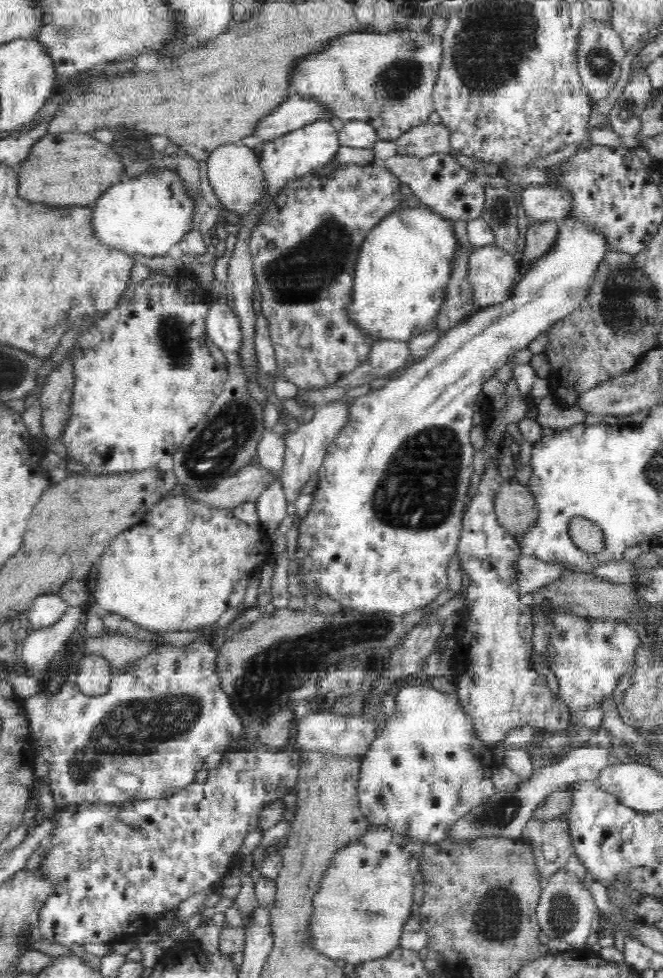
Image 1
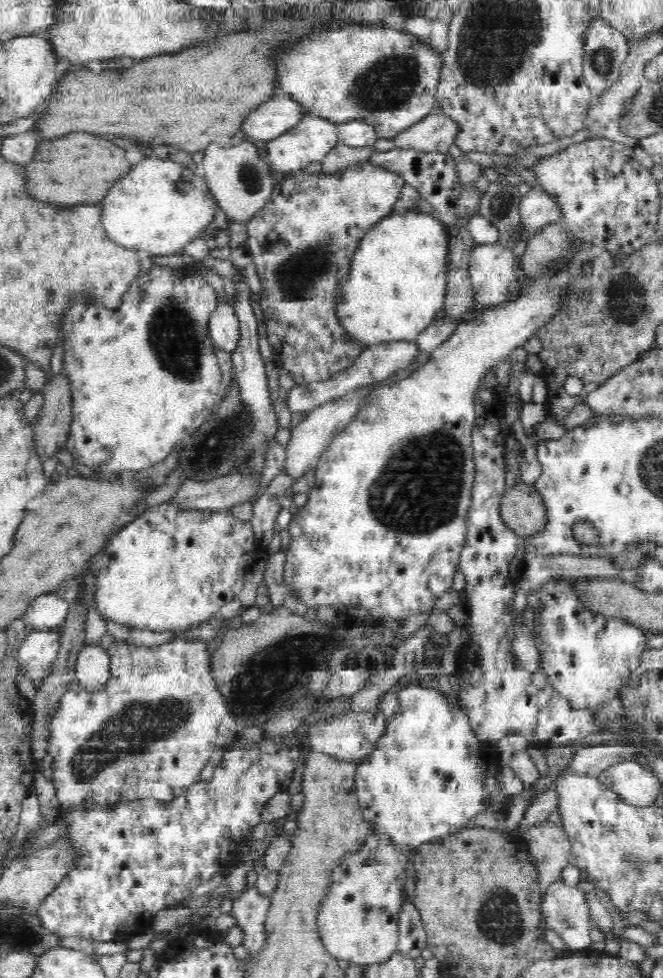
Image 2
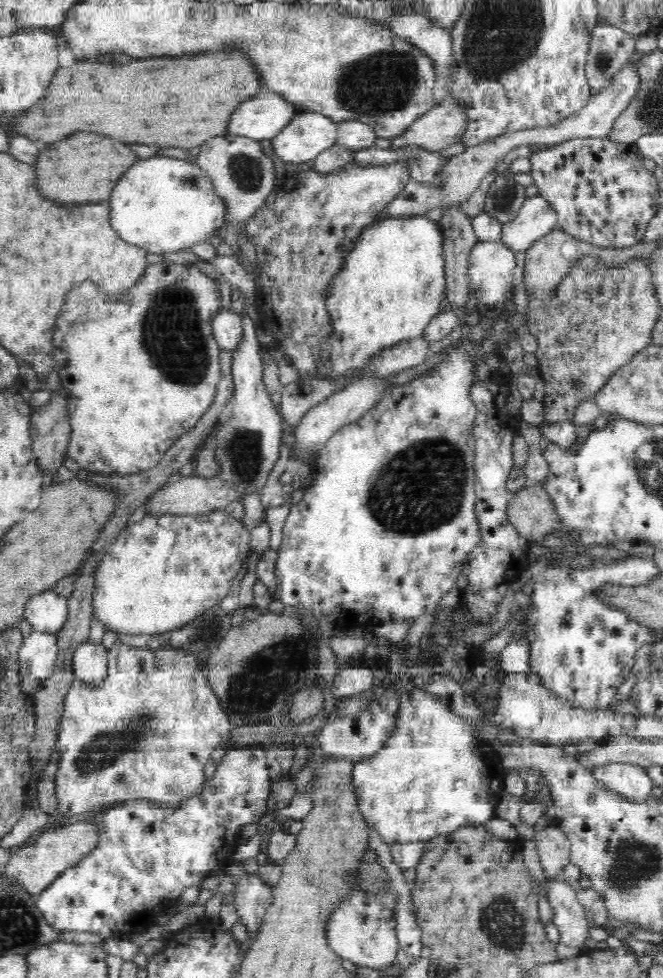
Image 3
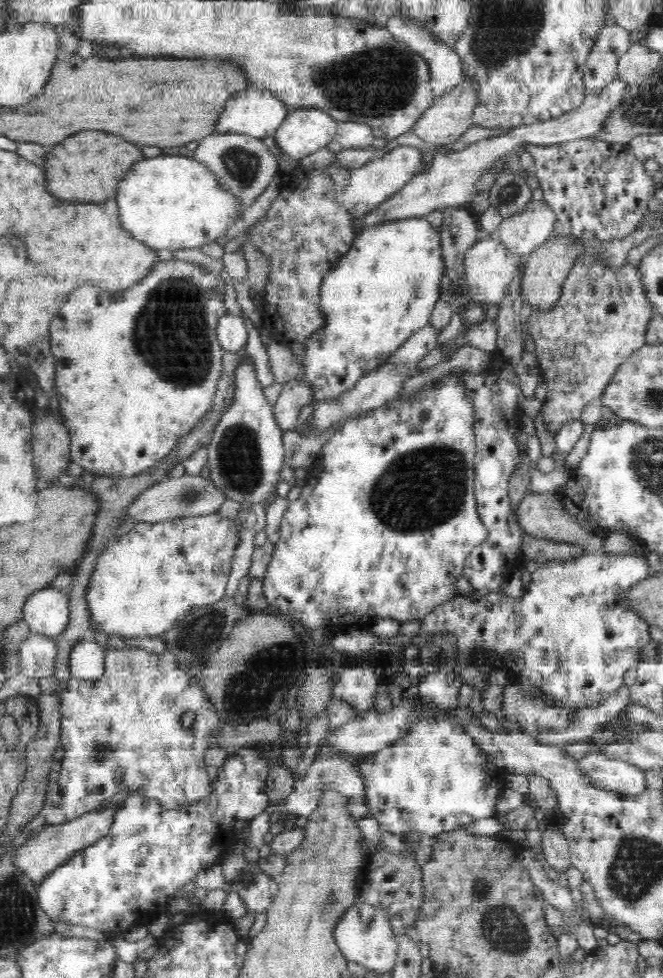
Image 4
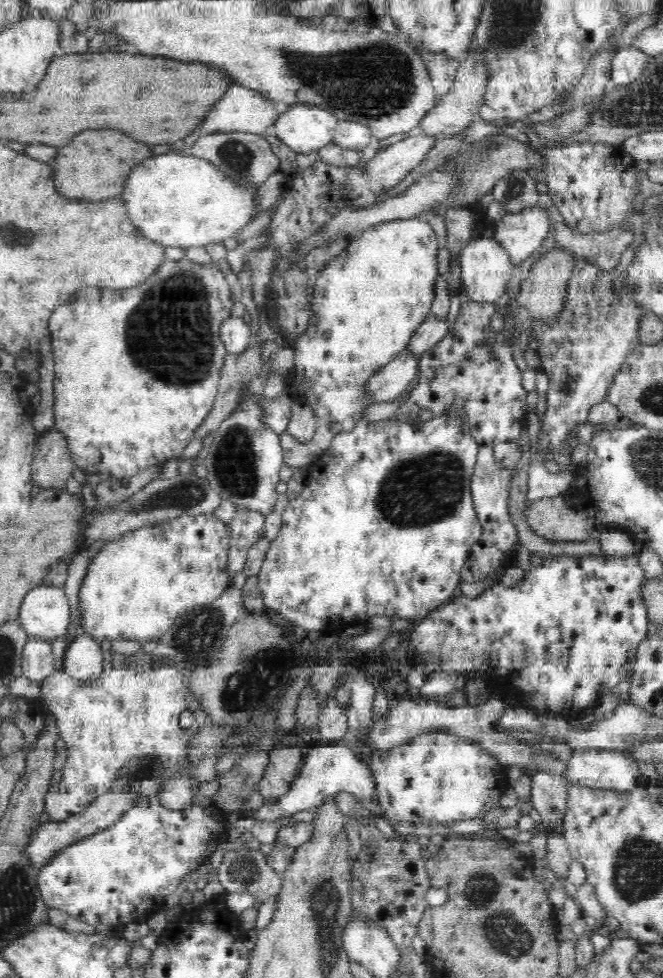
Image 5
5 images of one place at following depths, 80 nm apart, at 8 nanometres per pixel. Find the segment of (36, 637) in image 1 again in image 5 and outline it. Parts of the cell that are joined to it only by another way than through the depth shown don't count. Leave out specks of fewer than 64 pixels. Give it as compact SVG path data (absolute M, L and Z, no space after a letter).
M28 639L23 650L22 676L41 687L55 673L54 652L49 641Z

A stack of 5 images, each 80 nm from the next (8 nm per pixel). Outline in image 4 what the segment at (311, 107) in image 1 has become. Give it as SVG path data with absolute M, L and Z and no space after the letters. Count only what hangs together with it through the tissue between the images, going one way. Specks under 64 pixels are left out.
M238 90L222 108L214 130L265 138L273 136L289 108L268 91Z

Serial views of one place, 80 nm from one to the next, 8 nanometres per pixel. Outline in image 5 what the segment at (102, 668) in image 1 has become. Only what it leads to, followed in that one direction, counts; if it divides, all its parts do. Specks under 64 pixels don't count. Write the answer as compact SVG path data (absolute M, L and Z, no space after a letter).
M78 633L68 643L63 671L75 682L93 681L102 672L101 643L90 635Z

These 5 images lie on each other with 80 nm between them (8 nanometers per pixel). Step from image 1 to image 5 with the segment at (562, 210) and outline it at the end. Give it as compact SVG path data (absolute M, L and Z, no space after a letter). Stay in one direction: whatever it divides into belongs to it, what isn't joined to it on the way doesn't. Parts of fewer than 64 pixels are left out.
M539 207L526 209L519 213L507 213L497 222L493 223L493 239L508 253L512 268L520 266L528 256L540 249L543 239L549 231L549 219L551 215Z

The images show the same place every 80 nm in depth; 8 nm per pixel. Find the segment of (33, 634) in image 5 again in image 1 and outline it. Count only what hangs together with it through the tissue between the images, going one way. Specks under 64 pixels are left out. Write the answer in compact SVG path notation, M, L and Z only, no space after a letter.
M57 593L38 595L26 610L29 626L35 629L52 627L68 612L69 604Z

